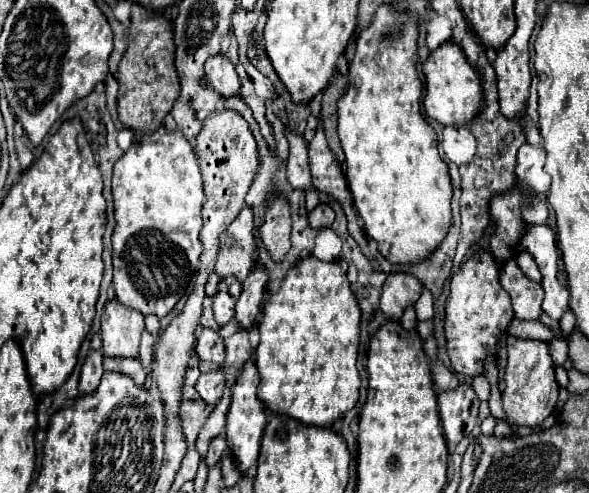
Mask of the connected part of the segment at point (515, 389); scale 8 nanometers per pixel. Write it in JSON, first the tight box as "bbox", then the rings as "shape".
{"bbox":[502,337,558,427],"shape":[[[508,337],[508,365],[504,373],[506,389],[502,391],[502,407],[508,421],[516,425],[536,427],[540,425],[554,409],[558,401],[558,383],[554,377],[554,361],[548,353],[546,341]]]}

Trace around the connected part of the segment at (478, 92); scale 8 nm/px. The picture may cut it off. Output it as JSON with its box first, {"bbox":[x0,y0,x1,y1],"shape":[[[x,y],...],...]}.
{"bbox":[422,41,484,127],"shape":[[[454,41],[444,43],[438,51],[430,53],[428,61],[424,61],[422,65],[422,71],[426,75],[426,97],[424,97],[426,115],[444,127],[470,125],[484,105],[484,97],[482,97],[484,93],[482,93],[480,75],[470,65],[460,45]]]}

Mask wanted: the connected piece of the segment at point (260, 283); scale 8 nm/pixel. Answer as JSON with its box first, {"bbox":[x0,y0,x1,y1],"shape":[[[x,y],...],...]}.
{"bbox":[234,265,268,329],"shape":[[[256,265],[242,283],[242,295],[236,301],[236,315],[234,315],[234,319],[242,329],[248,329],[256,321],[266,293],[266,283],[268,283],[268,269],[264,265]]]}

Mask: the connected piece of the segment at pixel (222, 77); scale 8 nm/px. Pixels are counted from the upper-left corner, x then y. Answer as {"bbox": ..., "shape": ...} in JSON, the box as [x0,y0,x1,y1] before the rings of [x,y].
{"bbox":[206,55,240,99],"shape":[[[214,55],[206,61],[206,77],[216,93],[224,99],[230,99],[240,89],[240,79],[234,71],[234,65],[224,55]]]}

